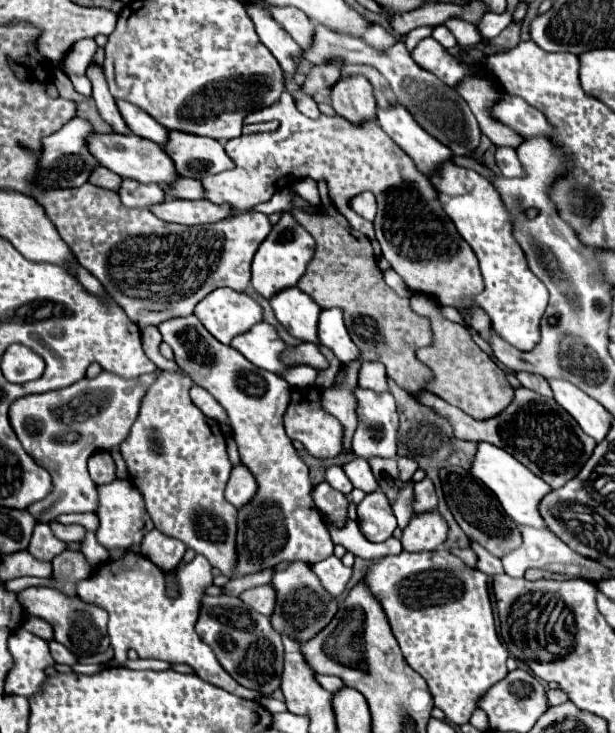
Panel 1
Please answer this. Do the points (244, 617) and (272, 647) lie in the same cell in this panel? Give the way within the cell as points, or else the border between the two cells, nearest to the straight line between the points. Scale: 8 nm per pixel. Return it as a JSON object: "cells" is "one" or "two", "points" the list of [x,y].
{"cells":"one","points":[[260,635]]}

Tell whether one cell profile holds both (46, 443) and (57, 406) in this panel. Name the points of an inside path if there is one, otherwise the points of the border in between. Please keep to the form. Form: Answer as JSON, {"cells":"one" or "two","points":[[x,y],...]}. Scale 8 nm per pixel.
{"cells":"one","points":[[50,426]]}

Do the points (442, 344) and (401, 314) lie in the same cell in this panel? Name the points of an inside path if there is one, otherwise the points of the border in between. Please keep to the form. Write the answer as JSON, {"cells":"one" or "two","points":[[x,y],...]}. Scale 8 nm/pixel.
{"cells":"two","points":[[410,299],[413,311],[417,315],[426,317],[430,321],[431,326],[431,345],[418,348],[415,353],[417,359],[431,370],[426,390]]}

